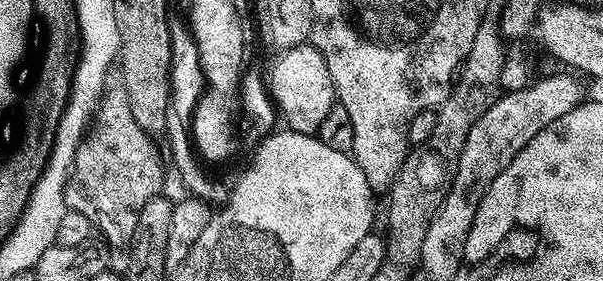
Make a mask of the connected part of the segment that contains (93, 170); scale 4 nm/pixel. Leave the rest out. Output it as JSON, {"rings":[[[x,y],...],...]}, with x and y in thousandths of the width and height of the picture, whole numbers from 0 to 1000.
{"rings":[[[204,416],[197,438],[154,427],[129,505],[123,580],[109,630],[111,740],[146,772],[154,819],[191,883],[207,883],[222,847],[232,744],[270,676],[269,552],[249,495],[250,470],[232,459],[219,420]]]}

